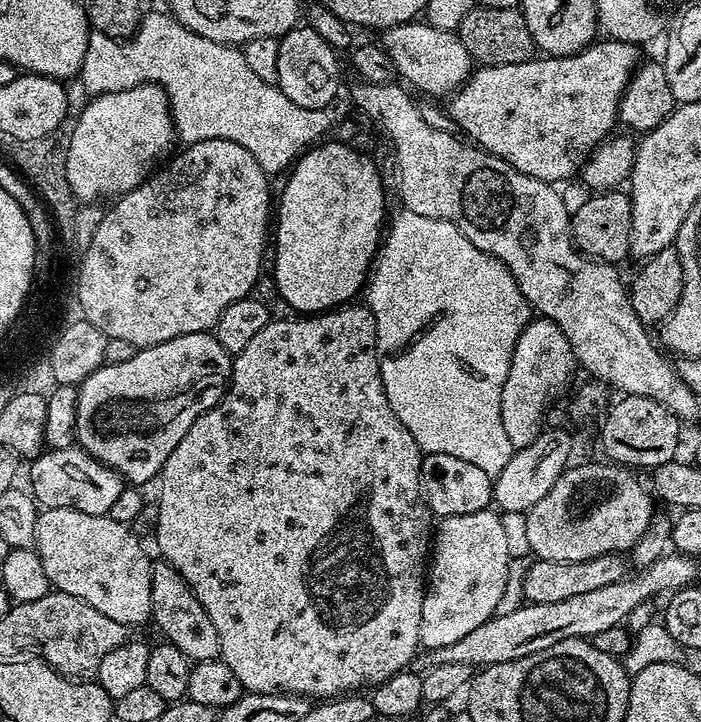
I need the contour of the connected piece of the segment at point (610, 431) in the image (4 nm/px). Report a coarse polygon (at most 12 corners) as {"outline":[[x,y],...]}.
{"outline":[[627,394],[602,416],[613,464],[677,459],[682,427],[654,398]]}

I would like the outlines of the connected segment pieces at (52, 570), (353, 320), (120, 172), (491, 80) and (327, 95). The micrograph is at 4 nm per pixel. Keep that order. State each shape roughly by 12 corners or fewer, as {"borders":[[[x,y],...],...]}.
{"borders":[[[45,508],[36,552],[57,592],[135,630],[153,557],[127,524]],[[367,306],[273,318],[158,477],[245,692],[421,651]],[[168,95],[93,97],[66,142],[82,202],[144,183],[177,140]],[[600,38],[480,66],[446,113],[555,185],[613,135],[641,63]],[[319,34],[279,37],[278,87],[290,102],[328,108],[340,60]]]}

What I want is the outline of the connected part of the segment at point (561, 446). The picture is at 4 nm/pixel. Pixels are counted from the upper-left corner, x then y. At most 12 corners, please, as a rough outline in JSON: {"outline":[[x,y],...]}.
{"outline":[[545,427],[494,478],[501,513],[526,514],[569,467],[572,436]]}

